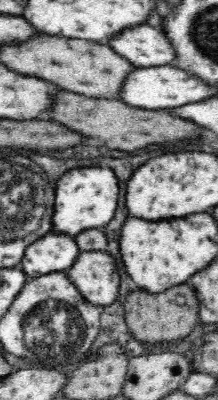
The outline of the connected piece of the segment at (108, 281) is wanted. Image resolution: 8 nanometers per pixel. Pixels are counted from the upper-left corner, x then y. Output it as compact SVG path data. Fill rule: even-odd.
M81 252L69 268L71 284L95 306L109 306L119 294L119 276L113 258L103 252Z

